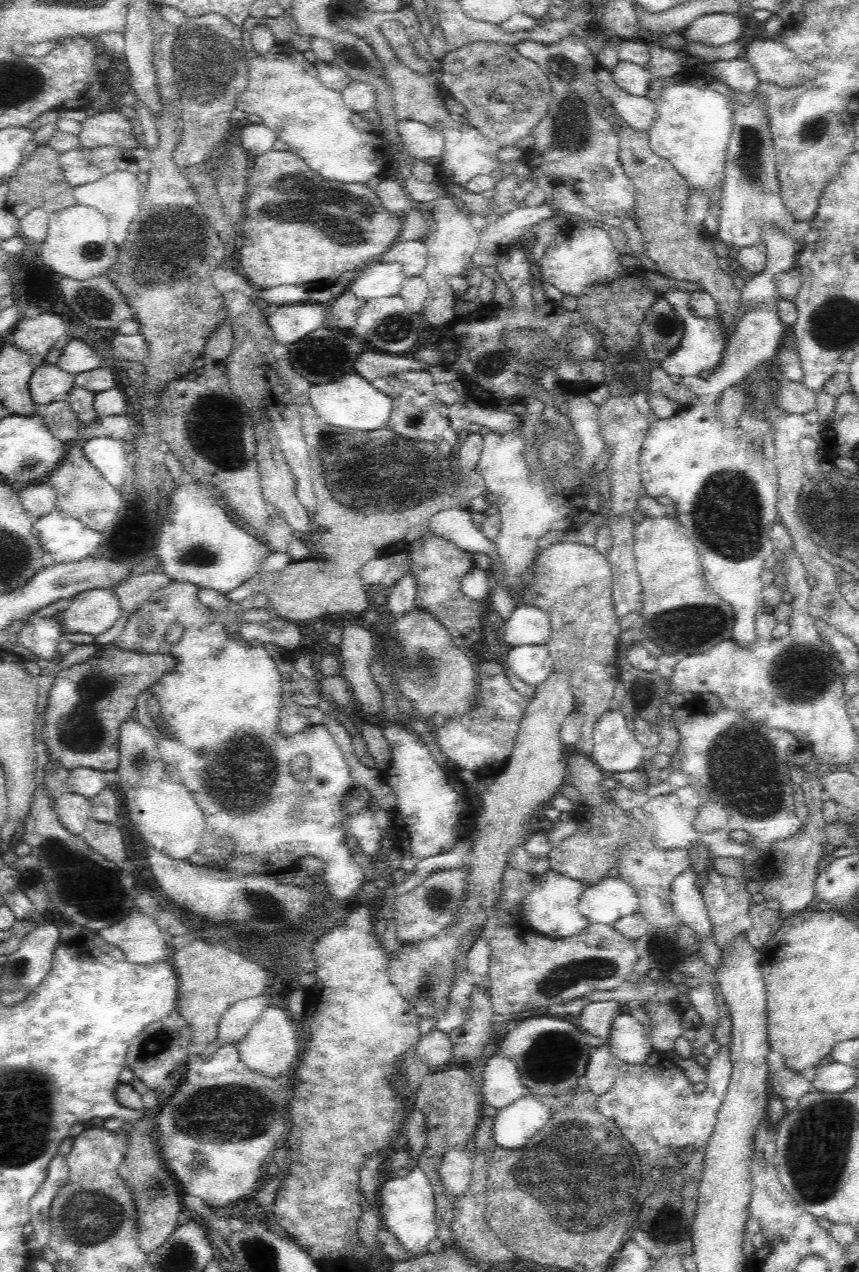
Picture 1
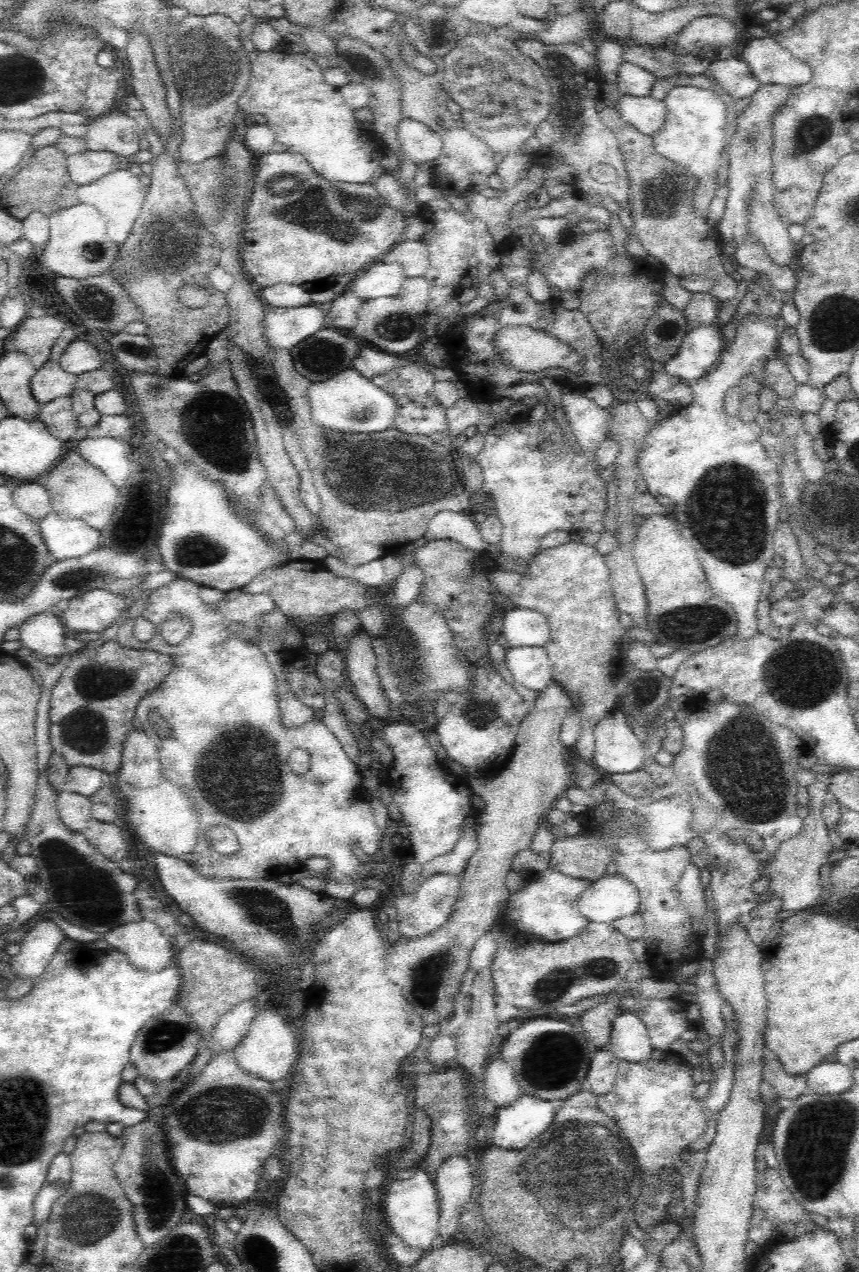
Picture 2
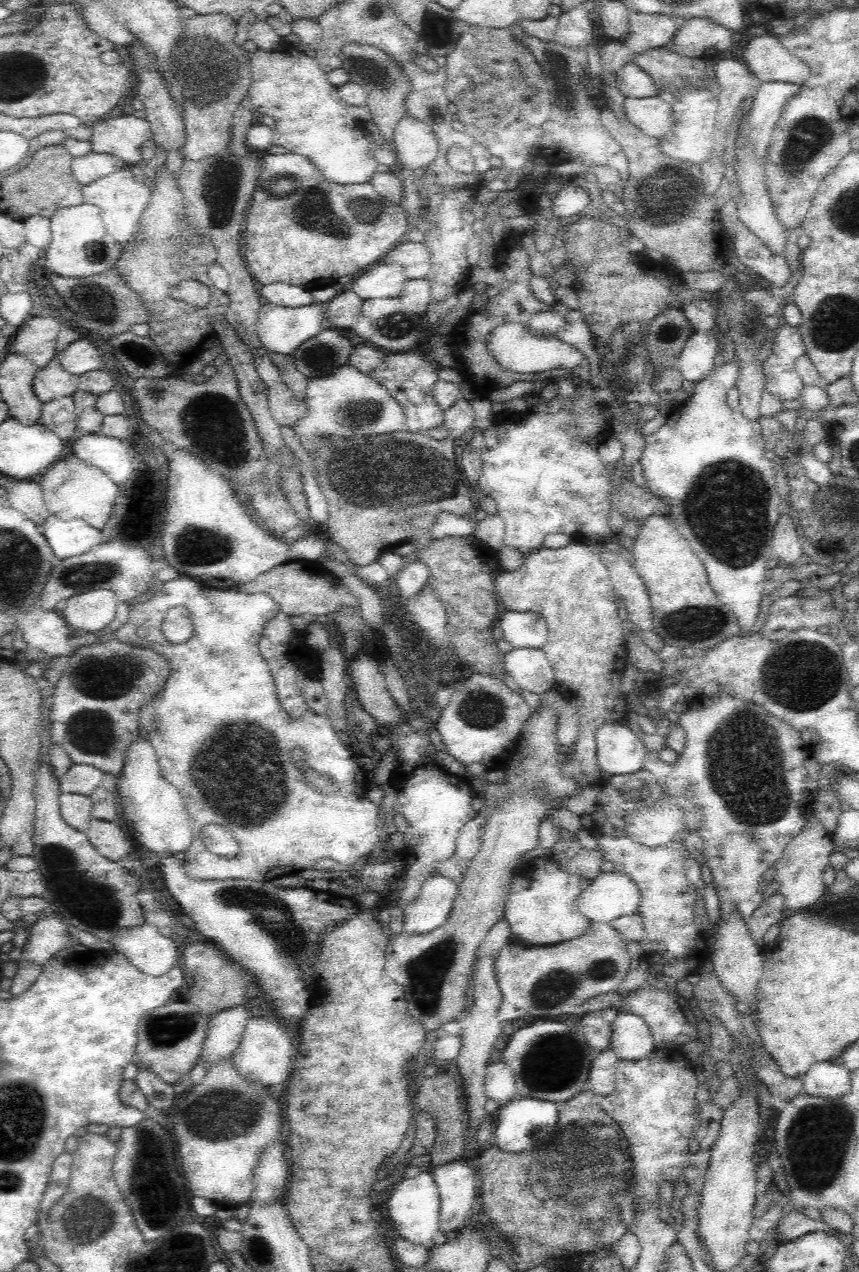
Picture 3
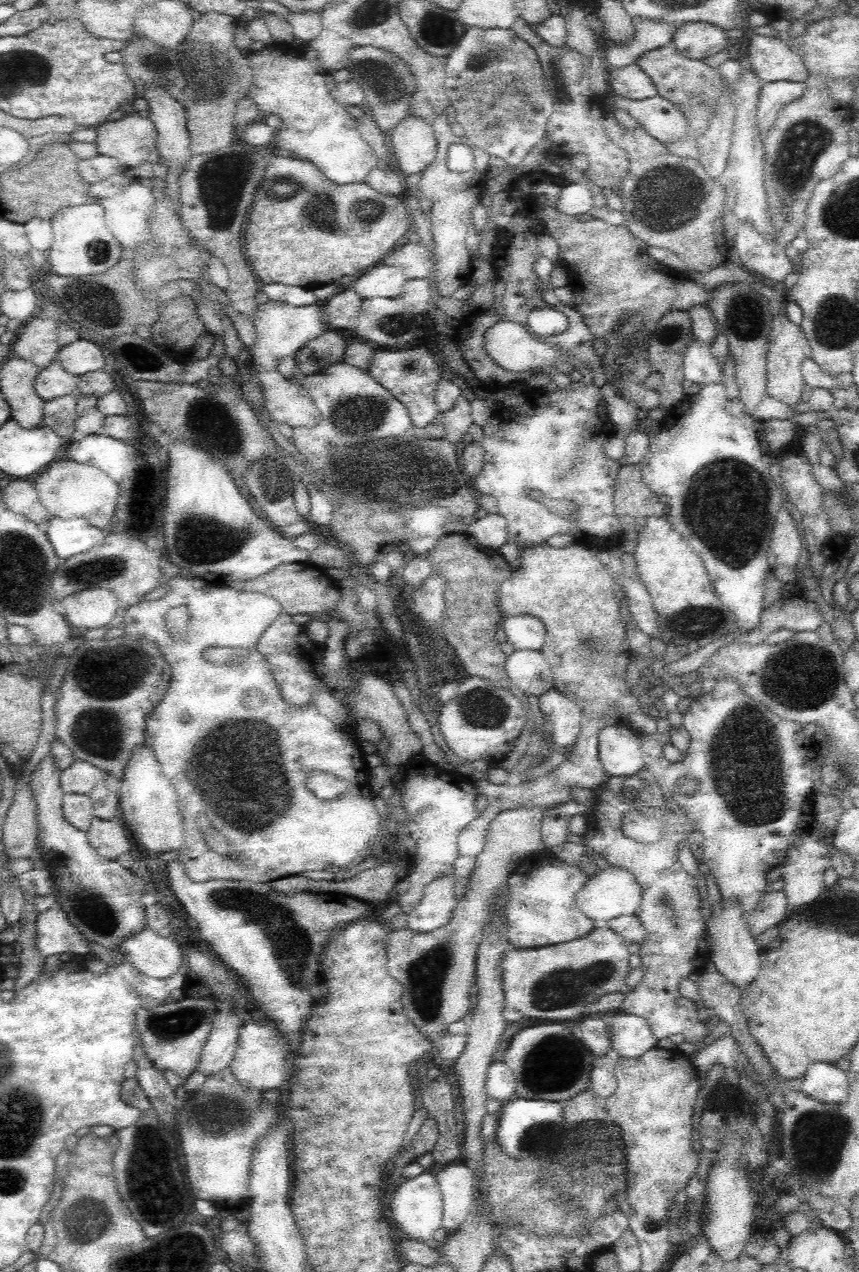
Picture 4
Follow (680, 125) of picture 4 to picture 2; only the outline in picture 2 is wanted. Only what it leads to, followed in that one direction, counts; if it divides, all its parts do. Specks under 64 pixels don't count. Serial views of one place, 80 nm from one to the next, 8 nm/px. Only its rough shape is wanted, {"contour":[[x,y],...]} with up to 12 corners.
{"contour":[[624,94],[615,108],[642,134],[666,120],[664,100]]}

